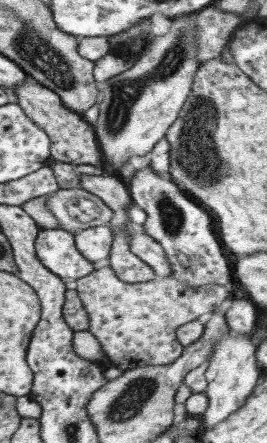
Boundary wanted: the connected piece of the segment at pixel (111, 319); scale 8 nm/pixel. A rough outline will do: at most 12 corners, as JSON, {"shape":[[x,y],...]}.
{"shape":[[77,279],[88,330],[122,371],[182,355],[178,328],[230,287]]}

